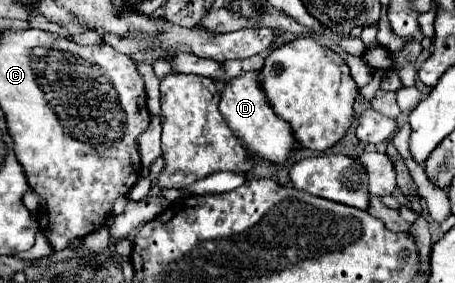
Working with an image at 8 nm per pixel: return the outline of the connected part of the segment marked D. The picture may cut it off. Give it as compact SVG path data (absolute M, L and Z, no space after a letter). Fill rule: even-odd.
M244 73L242 77L234 77L226 83L220 101L220 113L224 115L228 127L238 135L238 139L242 139L242 143L246 143L246 147L264 161L270 161L274 165L284 165L292 149L296 147L292 127L284 119L276 117L272 107L268 105L266 95L260 89L258 73Z

